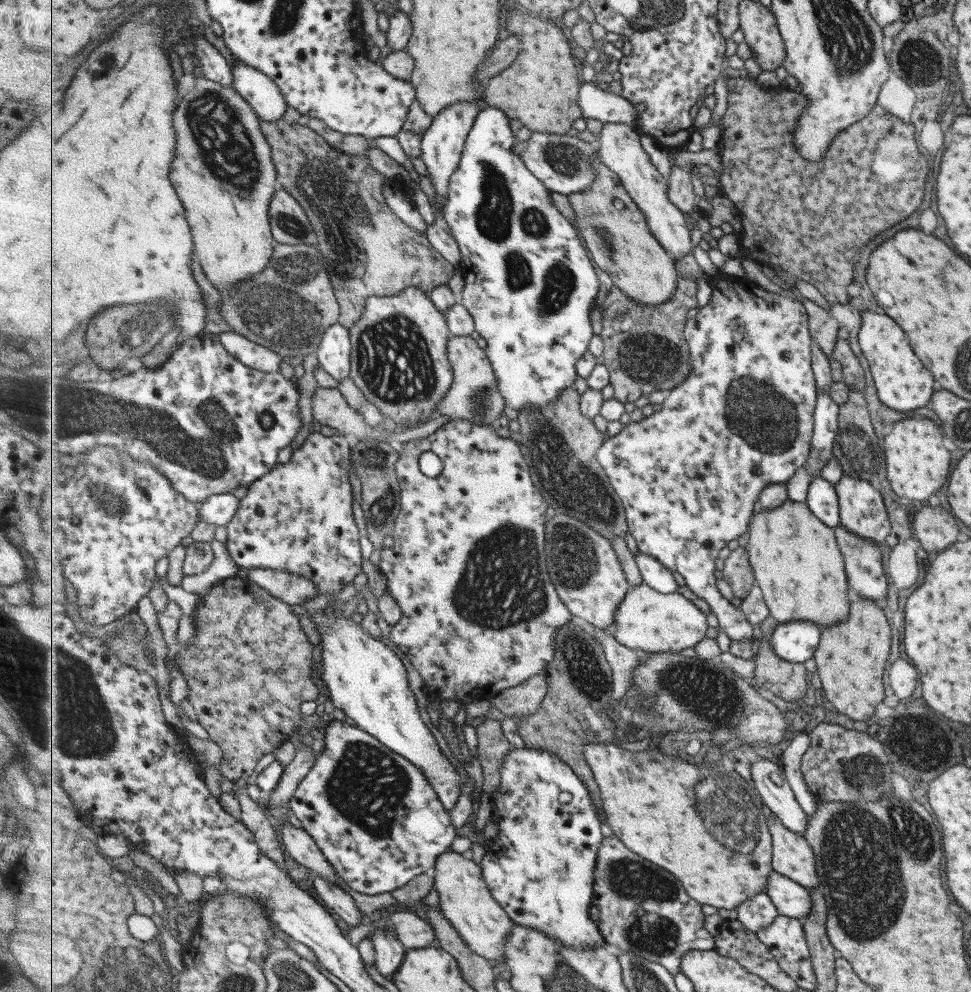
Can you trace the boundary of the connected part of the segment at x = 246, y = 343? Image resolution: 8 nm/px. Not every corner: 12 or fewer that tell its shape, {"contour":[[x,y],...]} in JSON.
{"contour":[[232,330],[218,340],[235,358],[263,372],[279,372],[283,356]]}

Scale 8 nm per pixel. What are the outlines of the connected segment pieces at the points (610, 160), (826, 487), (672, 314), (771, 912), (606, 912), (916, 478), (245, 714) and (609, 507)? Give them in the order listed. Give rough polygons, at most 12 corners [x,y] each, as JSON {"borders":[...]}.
{"borders":[[[604,123],[599,155],[675,260],[694,248],[669,180],[630,124]],[[809,483],[809,510],[825,526],[840,524],[835,486]],[[698,277],[663,304],[617,285],[600,306],[615,399],[681,386]],[[766,893],[738,906],[738,920],[759,934],[780,916]],[[615,834],[593,904],[609,947],[674,975],[716,948],[703,905]],[[931,420],[895,422],[883,440],[897,496],[927,500],[949,452]],[[249,578],[174,663],[219,767],[249,778],[319,698],[291,605]],[[571,386],[521,410],[518,442],[559,517],[613,541],[624,502]]]}

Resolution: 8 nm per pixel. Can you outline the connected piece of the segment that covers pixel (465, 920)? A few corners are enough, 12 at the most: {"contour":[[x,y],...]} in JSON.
{"contour":[[447,851],[432,873],[445,918],[505,966],[514,921],[481,865]]}

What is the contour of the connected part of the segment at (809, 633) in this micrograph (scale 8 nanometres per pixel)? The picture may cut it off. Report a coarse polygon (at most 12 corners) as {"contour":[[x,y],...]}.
{"contour":[[780,623],[772,643],[782,659],[807,662],[818,648],[819,626]]}

